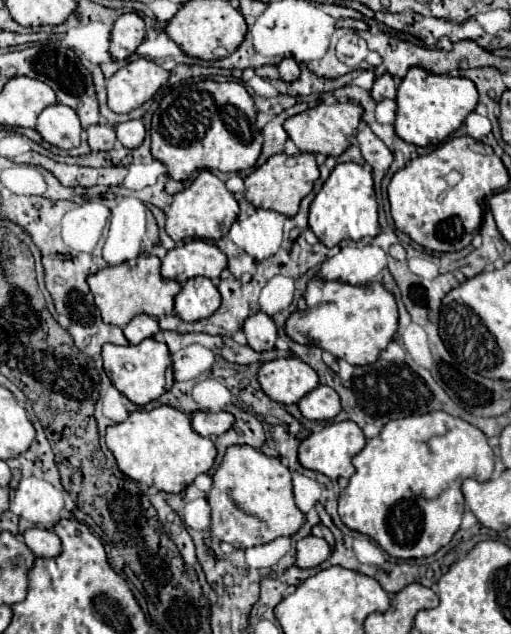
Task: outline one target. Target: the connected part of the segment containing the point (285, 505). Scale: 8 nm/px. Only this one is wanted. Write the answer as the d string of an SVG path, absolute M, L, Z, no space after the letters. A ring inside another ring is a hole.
M233 445L213 473L213 487L207 493L211 507L211 535L235 549L269 543L277 537L291 537L305 523L305 515L293 499L291 473L277 457L267 457L259 449Z

